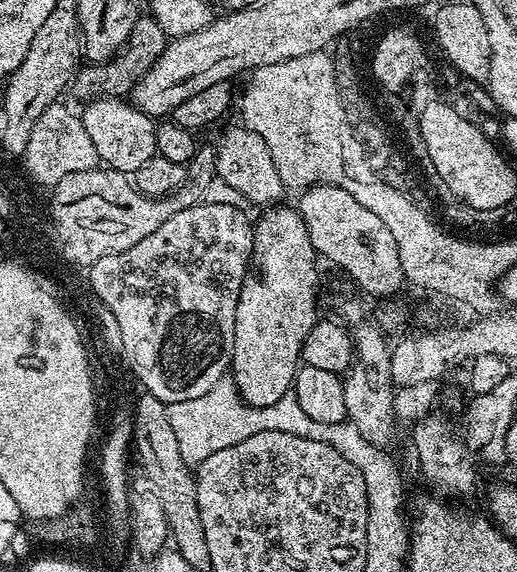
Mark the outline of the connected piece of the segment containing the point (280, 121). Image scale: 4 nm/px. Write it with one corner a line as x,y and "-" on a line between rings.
323,50
300,58
288,58
272,66
260,66
249,73
247,80
250,81
246,84
246,93
243,96
241,93
238,104
242,110
243,127
264,139
283,187
305,190
315,186
324,174
320,174
320,170
312,170
312,128
310,118
306,118
306,96
308,112
314,108
316,114
316,102
312,106
312,100
320,100
320,96
335,96
340,91
331,53

